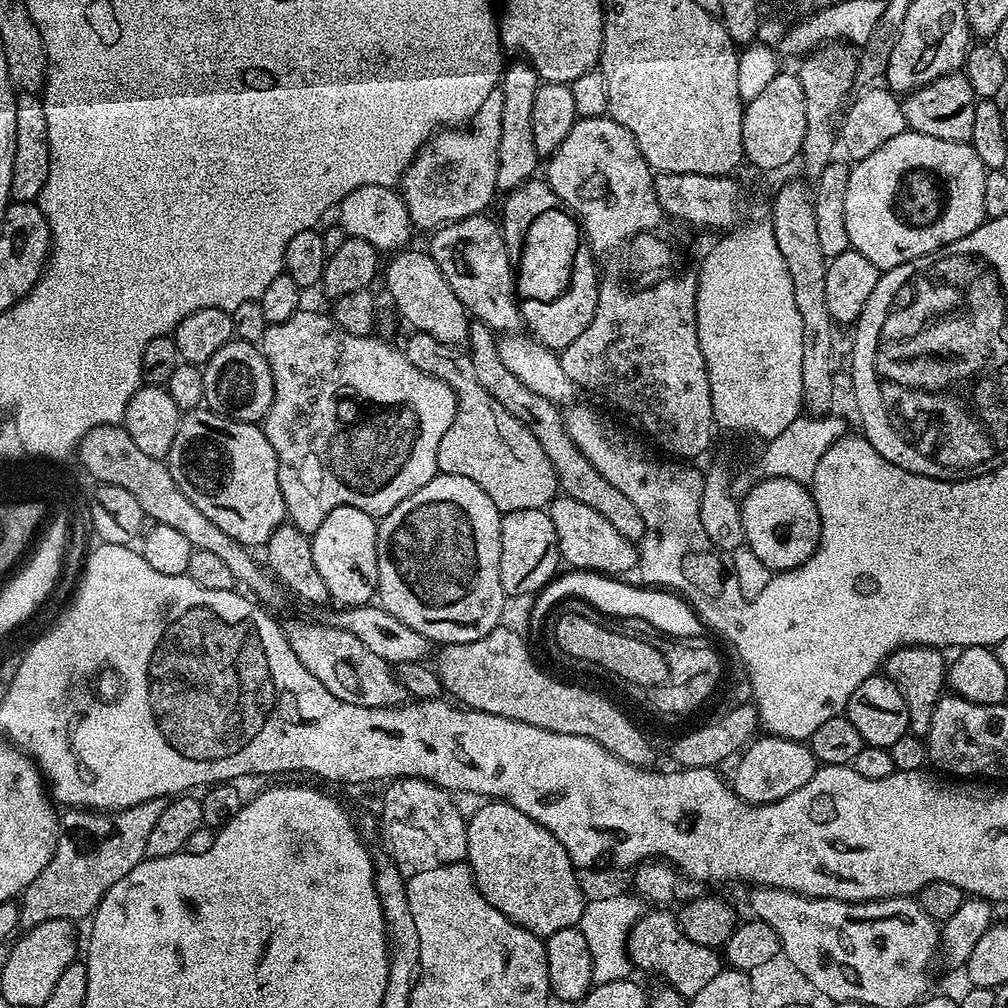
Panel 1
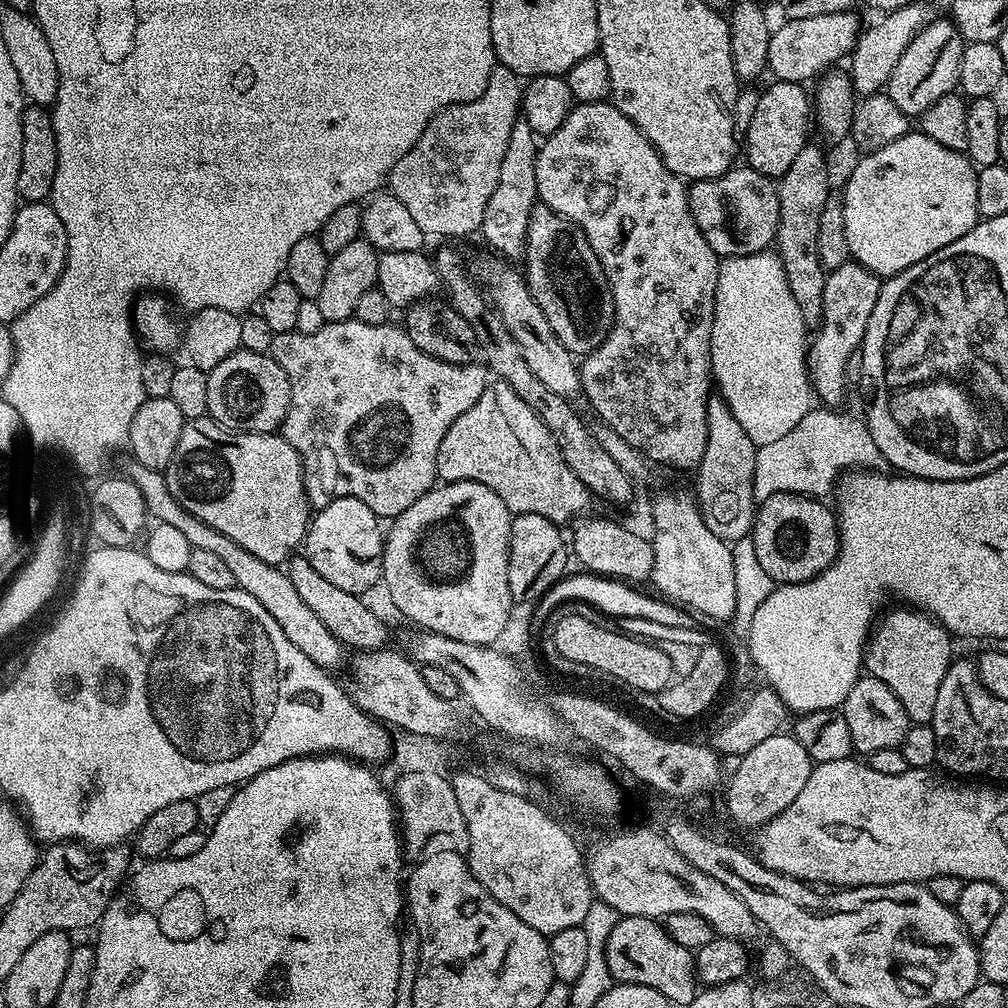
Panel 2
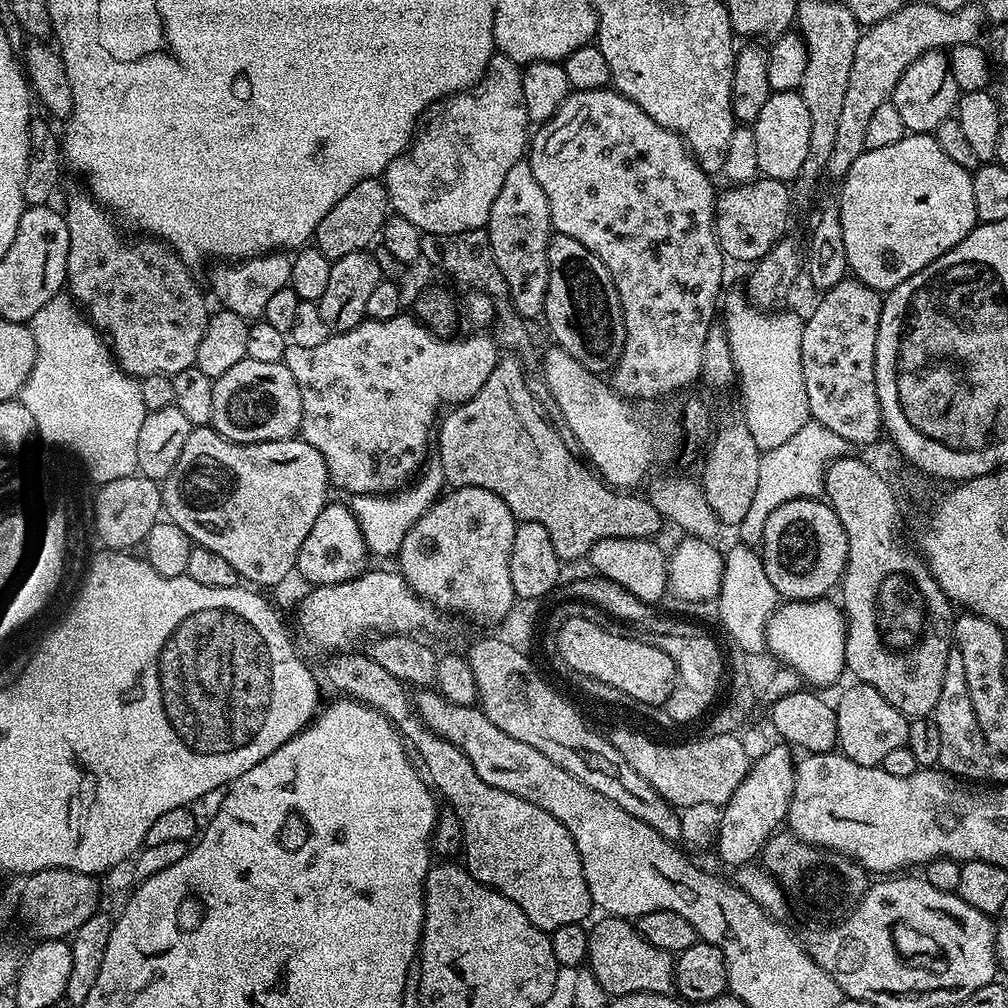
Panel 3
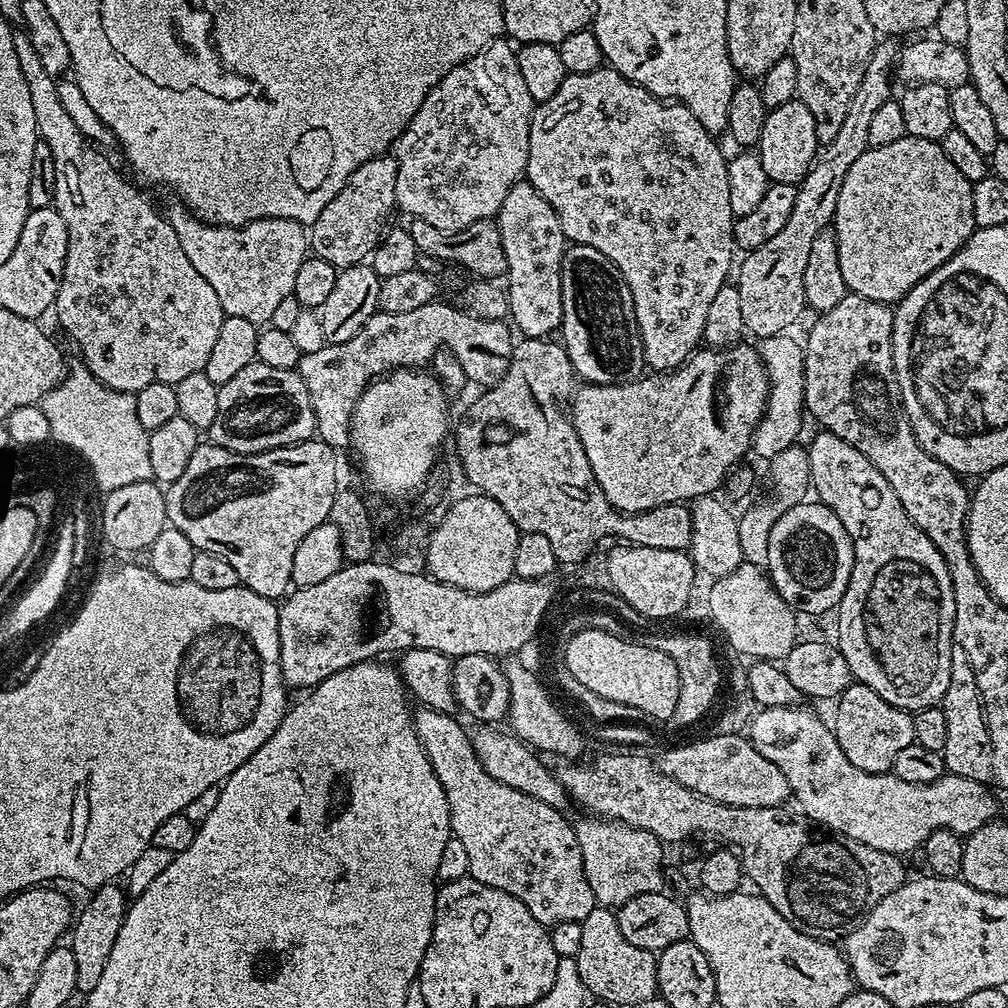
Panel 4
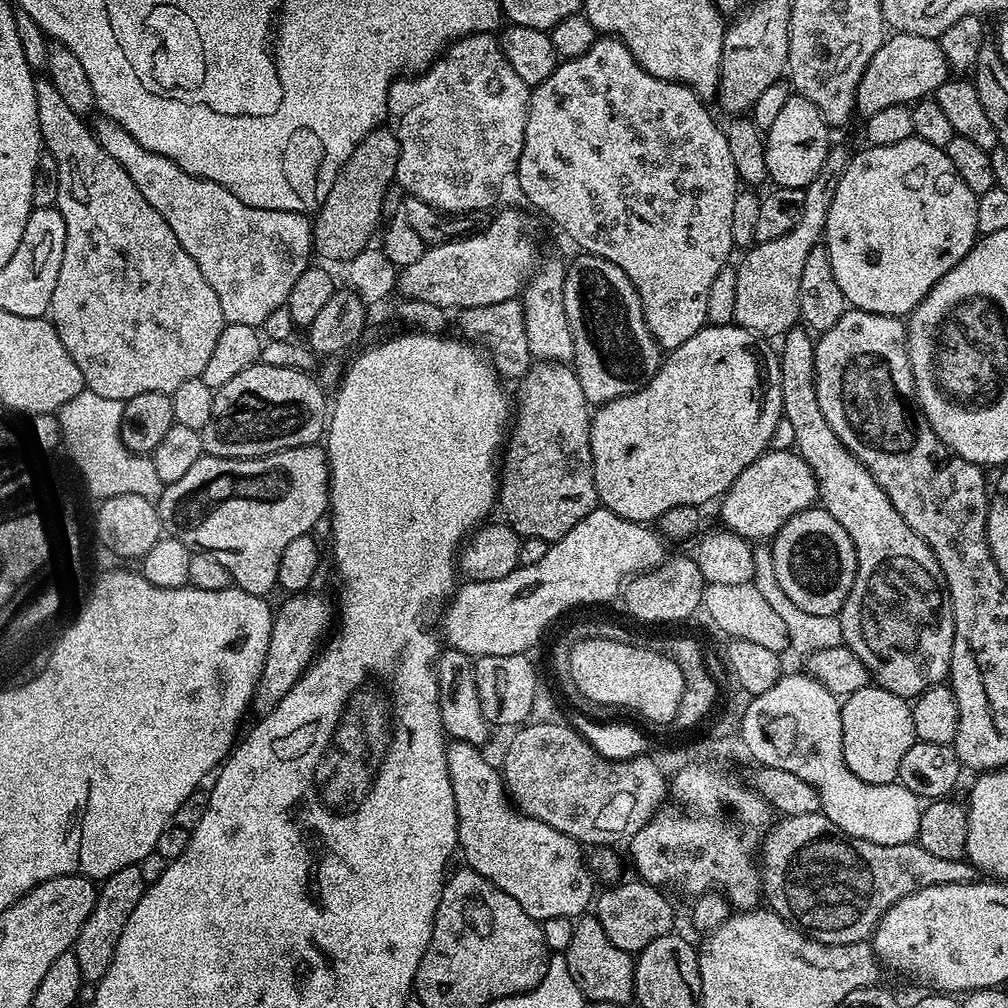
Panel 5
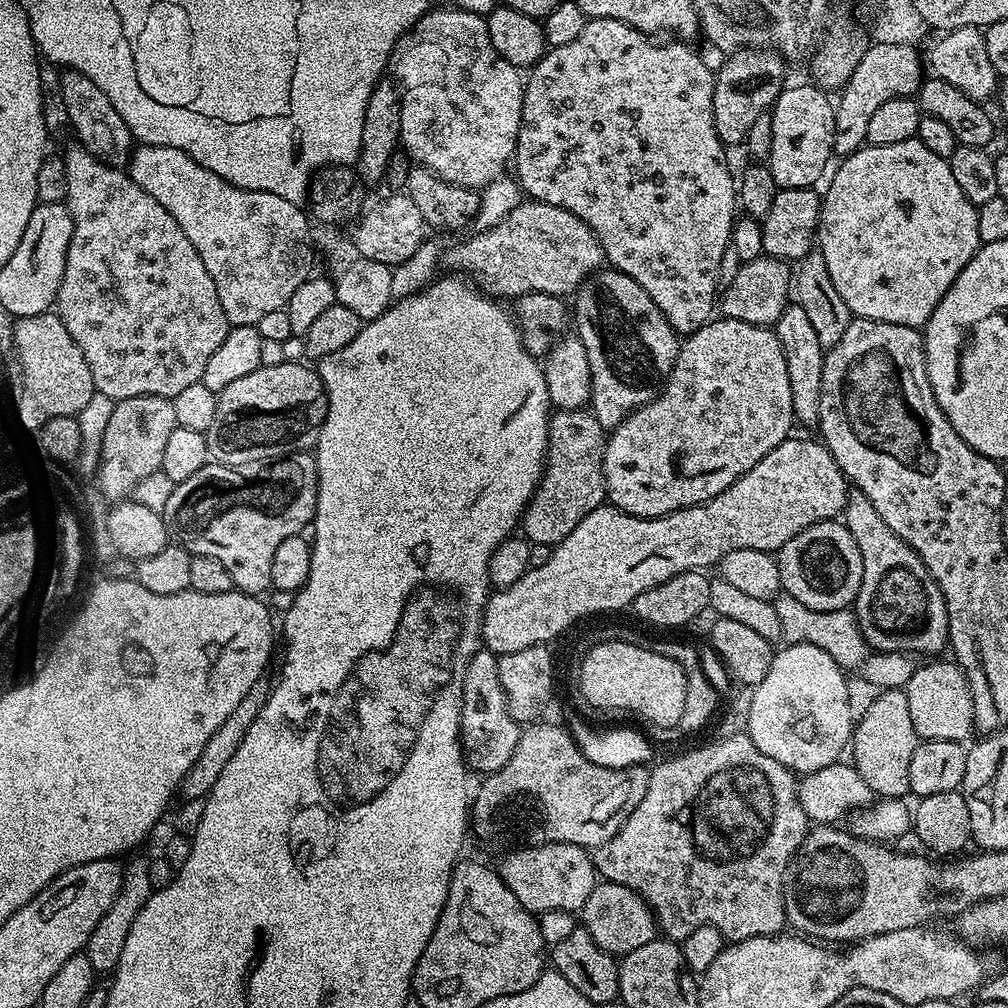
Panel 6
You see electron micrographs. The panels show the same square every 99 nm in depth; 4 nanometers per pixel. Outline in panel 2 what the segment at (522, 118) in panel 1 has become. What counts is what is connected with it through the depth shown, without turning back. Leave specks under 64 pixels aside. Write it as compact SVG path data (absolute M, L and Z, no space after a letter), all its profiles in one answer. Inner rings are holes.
M523 118L517 119L514 130L510 130L510 146L506 146L506 158L502 158L502 171L498 174L498 186L486 202L486 214L482 218L479 235L493 248L497 257L516 262L523 257L528 246L528 223L532 209L538 203L536 195L536 153L538 137Z

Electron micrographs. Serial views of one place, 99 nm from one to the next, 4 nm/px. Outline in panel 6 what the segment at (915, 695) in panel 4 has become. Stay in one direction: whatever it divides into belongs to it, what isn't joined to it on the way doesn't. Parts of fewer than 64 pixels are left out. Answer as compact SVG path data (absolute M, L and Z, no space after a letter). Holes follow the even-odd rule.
M790 302L787 306L785 306L785 308L782 310L782 314L776 319L774 331L776 333L776 337L778 338L778 342L782 346L782 354L786 358L786 375L790 377L790 398L792 399L793 417L795 417L799 423L801 420L801 422L804 423L806 427L815 429L820 422L820 399L822 398L822 366L824 365L824 354L826 349L818 342L818 333L814 331L814 325L810 323L810 318L806 314L806 310L802 310L802 306L798 303ZM852 490L844 506L842 522L850 530L862 554L862 586L854 601L856 625L869 649L876 652L911 652L932 658L948 644L946 601L938 582L926 570L922 558L886 522L862 493Z

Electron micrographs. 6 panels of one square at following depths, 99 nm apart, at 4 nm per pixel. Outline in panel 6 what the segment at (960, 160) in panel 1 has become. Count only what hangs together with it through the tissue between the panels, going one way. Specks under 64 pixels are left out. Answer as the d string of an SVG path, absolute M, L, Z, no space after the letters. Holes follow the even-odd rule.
M915 138L906 142L894 142L890 146L861 146L839 161L840 169L832 176L832 181L828 184L828 189L823 189L822 203L820 206L820 227L818 229L818 251L822 258L826 258L826 266L830 270L830 278L834 282L834 287L838 289L838 295L842 302L852 311L853 317L861 320L877 320L878 322L890 322L898 326L910 326L917 330L923 329L925 322L934 314L934 306L942 302L946 290L962 274L966 262L970 262L972 255L981 246L980 235L978 234L978 208L971 204L962 194L958 187L954 174L950 174L950 166L945 157L933 154L931 150L926 150L922 142Z

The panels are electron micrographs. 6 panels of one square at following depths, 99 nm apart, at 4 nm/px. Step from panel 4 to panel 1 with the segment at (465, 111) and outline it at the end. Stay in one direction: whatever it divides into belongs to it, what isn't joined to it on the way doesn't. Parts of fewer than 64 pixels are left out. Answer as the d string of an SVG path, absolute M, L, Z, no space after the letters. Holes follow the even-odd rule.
M500 87L486 97L486 102L482 102L482 106L478 106L478 110L472 115L471 121L467 126L449 126L436 135L431 136L425 144L420 147L420 152L410 162L410 166L404 171L402 177L402 195L404 198L404 205L408 208L408 216L412 219L413 225L417 229L428 228L427 230L435 230L444 227L445 224L453 224L462 218L470 218L471 216L479 216L485 211L484 208L492 200L492 195L497 195L498 189L496 187L496 175L498 174L498 142L502 138L502 90Z

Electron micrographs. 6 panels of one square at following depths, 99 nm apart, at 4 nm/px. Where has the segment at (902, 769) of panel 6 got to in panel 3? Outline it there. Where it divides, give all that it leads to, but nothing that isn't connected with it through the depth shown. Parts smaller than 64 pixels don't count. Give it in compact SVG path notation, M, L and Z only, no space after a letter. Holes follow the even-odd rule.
M852 682L852 685L841 694L840 701L835 701L834 707L838 718L838 751L841 756L850 758L850 762L858 762L858 766L867 768L879 768L883 765L886 754L907 745L909 717L903 716L897 708L890 706L890 702L886 702L886 698L882 698L882 694L874 690L874 686Z

